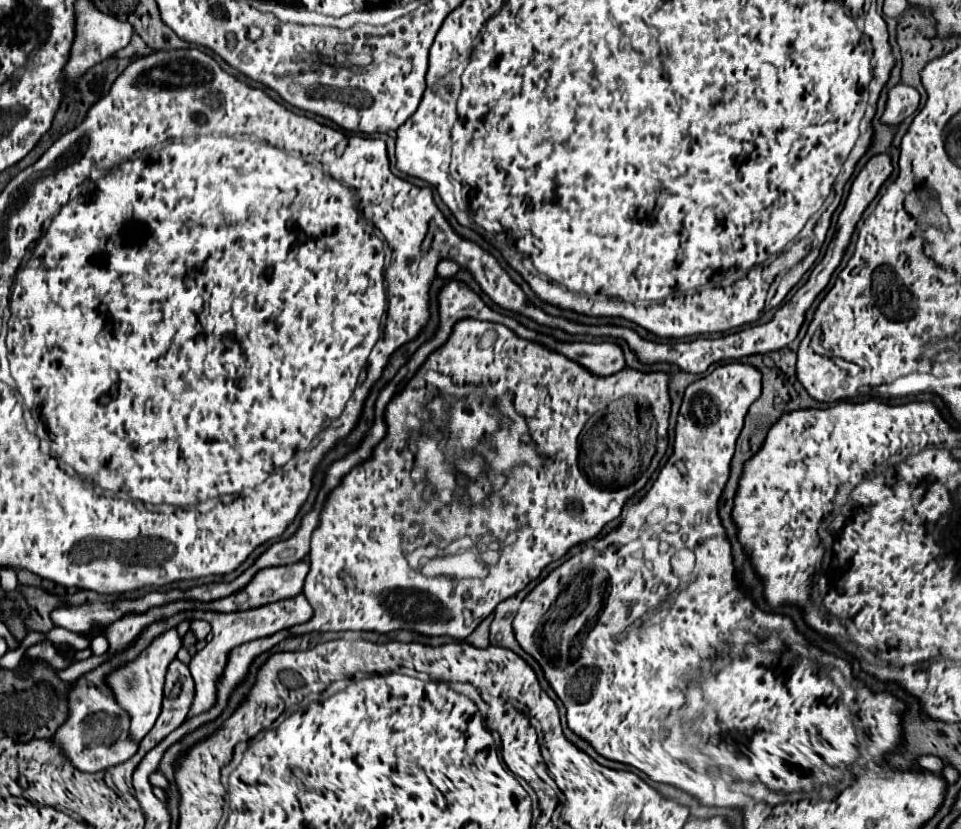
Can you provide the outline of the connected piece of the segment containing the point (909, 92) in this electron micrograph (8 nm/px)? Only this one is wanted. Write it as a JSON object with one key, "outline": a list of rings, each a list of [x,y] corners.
{"outline":[[[896,85],[888,93],[888,103],[886,103],[882,121],[890,125],[898,125],[908,115],[912,115],[918,109],[918,105],[920,105],[920,93],[914,87]]]}

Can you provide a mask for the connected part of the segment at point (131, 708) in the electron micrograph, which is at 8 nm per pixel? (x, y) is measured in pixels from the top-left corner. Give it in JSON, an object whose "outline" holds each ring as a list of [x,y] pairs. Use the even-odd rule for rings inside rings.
{"outline":[[[170,629],[164,635],[160,635],[136,661],[126,665],[126,669],[122,669],[122,673],[118,673],[118,681],[132,681],[132,685],[116,685],[116,691],[114,691],[118,697],[118,703],[130,713],[130,719],[132,719],[130,739],[140,741],[152,729],[156,717],[160,715],[164,675],[166,675],[168,663],[176,657],[178,649],[180,649],[180,637],[174,629]]]}

